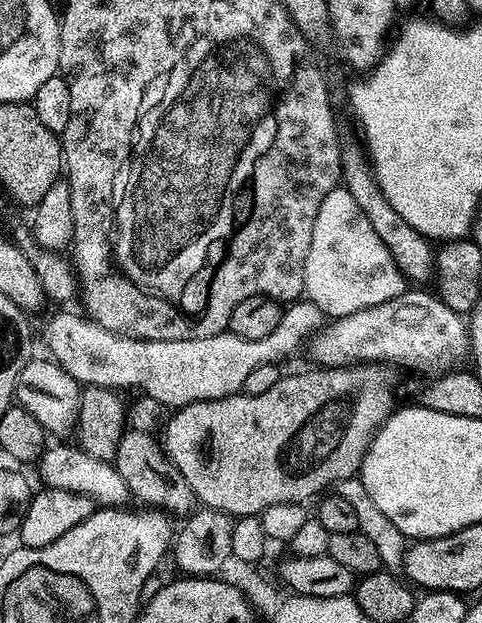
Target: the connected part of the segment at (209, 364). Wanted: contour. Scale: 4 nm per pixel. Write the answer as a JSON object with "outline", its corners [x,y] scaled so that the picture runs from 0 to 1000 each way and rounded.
{"outline":[[[610,485],[587,499],[581,523],[556,536],[556,543],[498,543],[475,530],[440,543],[402,543],[369,546],[295,546],[268,539],[241,538],[232,531],[216,530],[195,515],[172,506],[129,501],[116,506],[95,526],[95,552],[102,570],[112,581],[127,586],[137,599],[149,600],[168,618],[207,618],[212,623],[255,626],[278,620],[290,629],[328,644],[340,655],[367,658],[398,645],[452,642],[456,637],[479,636],[502,629],[506,607],[531,594],[541,584],[577,584],[591,571],[602,571],[656,533],[670,525],[672,506],[641,485]]]}

